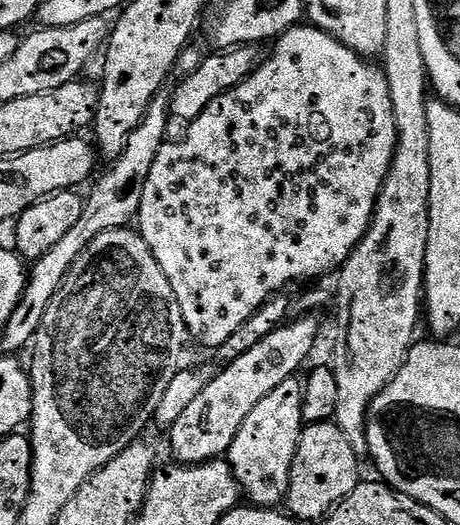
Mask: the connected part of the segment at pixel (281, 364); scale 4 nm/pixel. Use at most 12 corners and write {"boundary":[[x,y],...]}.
{"boundary":[[317,316],[215,372],[168,430],[173,460],[225,458],[252,407],[295,376]]}

